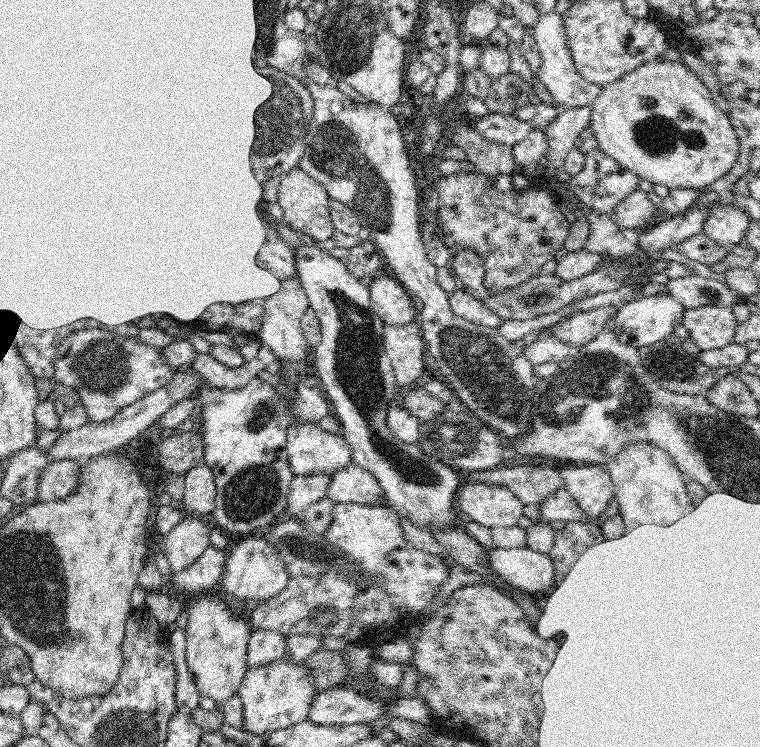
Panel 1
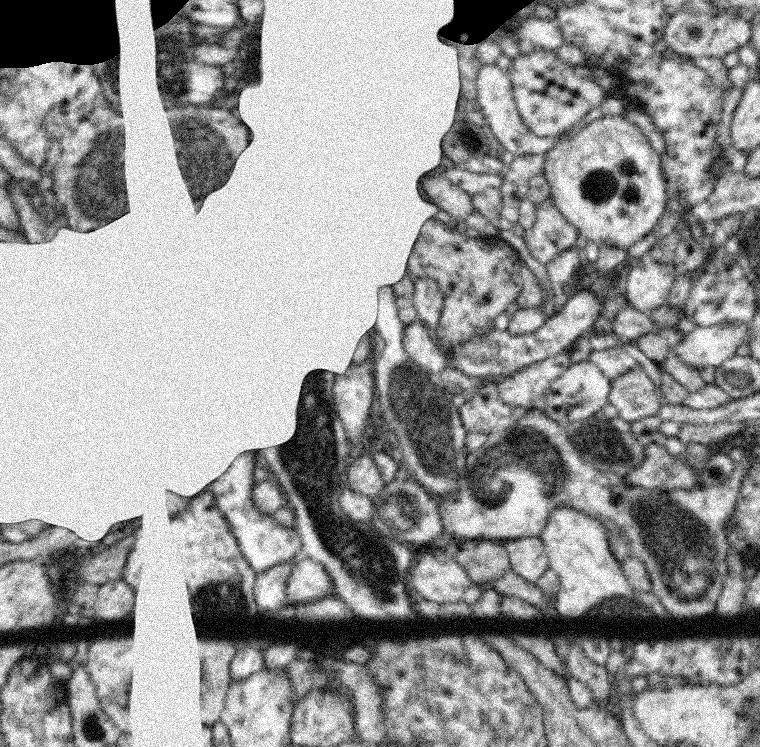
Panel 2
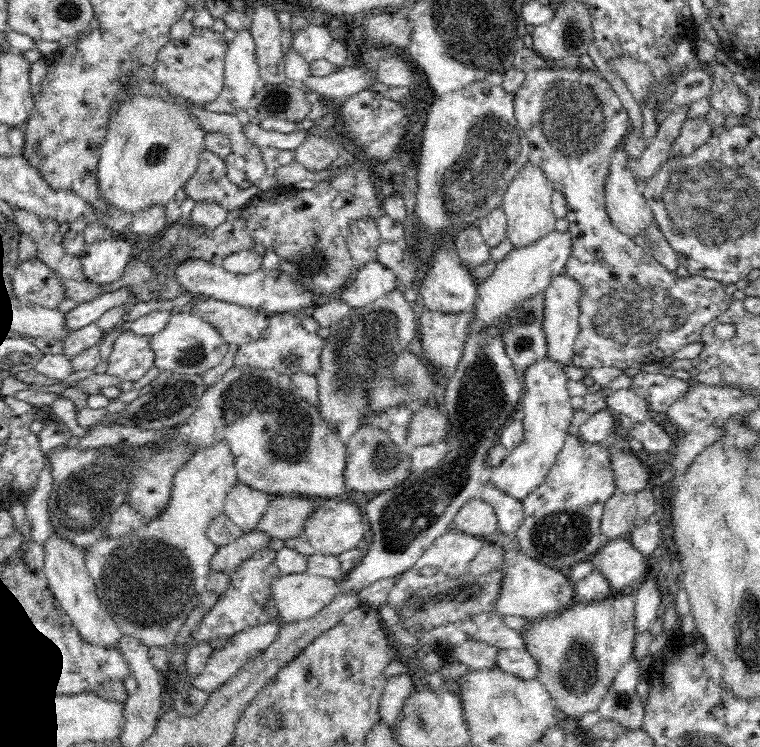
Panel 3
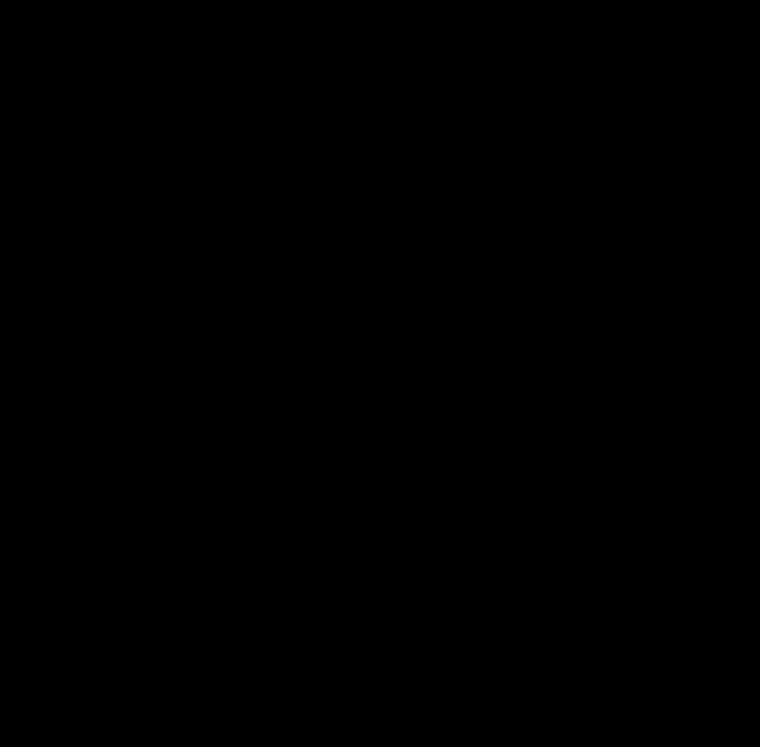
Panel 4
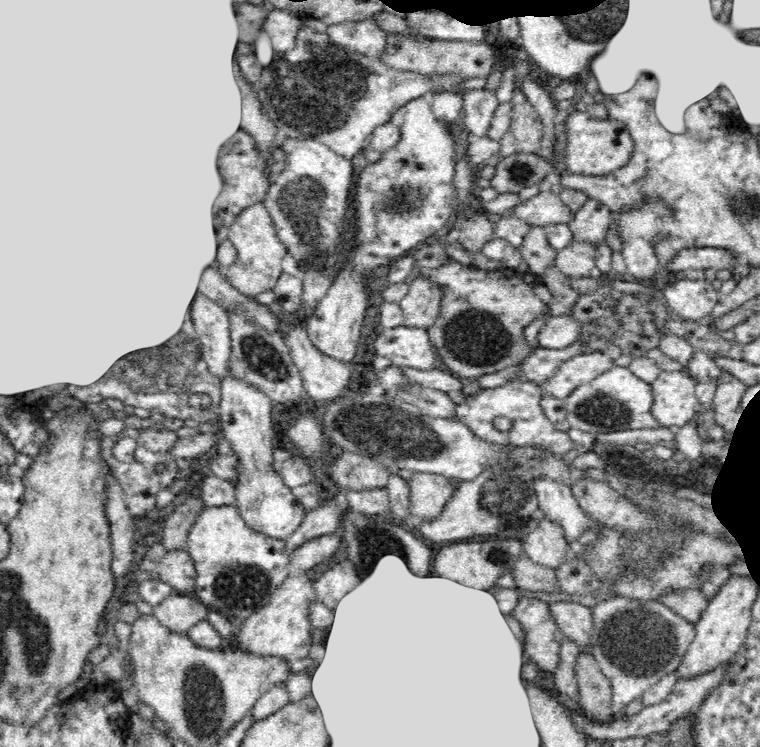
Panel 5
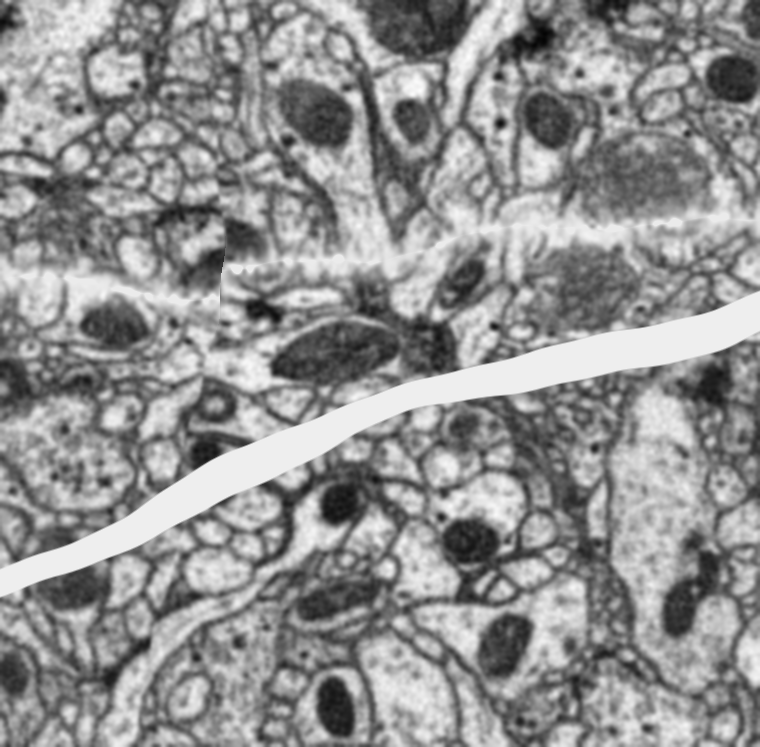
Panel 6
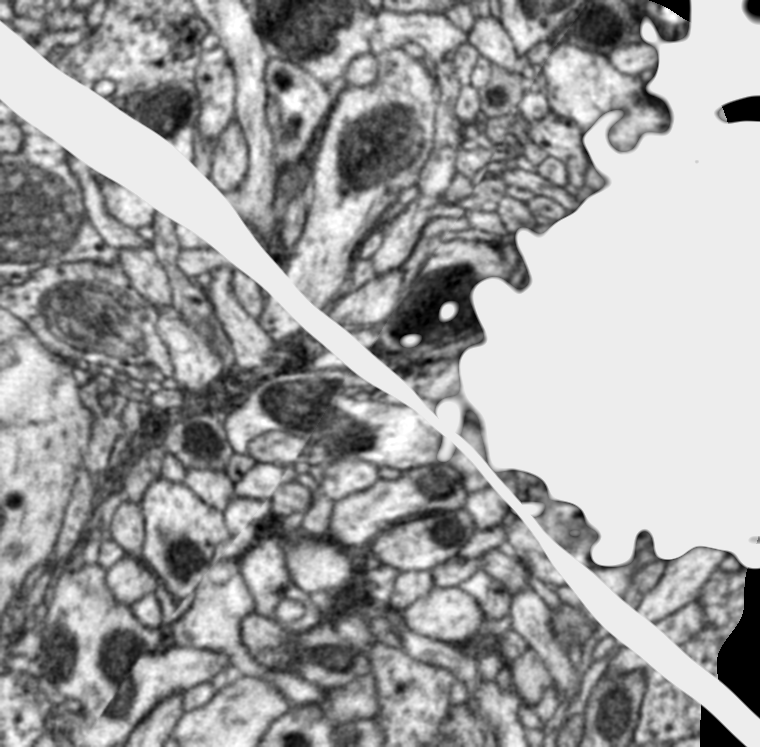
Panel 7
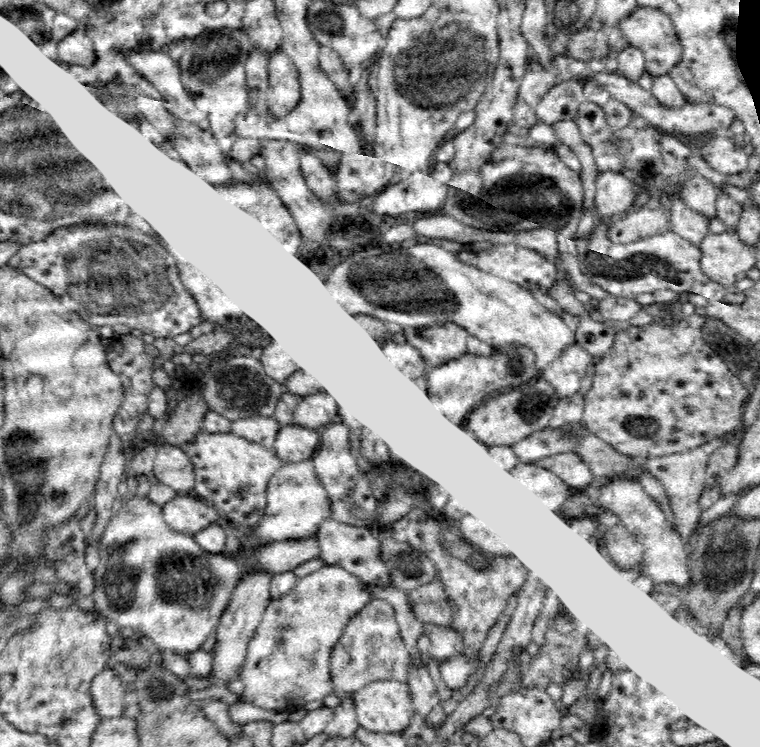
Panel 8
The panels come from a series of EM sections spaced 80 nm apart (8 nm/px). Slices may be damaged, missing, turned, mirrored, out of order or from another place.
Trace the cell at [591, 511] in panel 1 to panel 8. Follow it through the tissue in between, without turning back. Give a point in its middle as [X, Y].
[563, 373]

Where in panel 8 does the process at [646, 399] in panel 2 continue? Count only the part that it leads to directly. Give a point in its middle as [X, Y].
[722, 258]

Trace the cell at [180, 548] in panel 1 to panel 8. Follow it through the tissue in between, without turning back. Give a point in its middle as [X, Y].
[184, 514]

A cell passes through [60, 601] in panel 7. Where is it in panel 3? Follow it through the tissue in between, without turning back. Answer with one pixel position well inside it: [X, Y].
[579, 651]

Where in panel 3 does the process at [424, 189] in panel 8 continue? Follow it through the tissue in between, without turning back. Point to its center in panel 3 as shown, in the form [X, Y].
[374, 280]

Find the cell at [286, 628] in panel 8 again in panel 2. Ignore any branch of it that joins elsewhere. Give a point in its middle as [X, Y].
[257, 715]

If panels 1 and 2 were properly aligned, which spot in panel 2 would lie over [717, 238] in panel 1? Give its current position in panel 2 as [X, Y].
[633, 310]

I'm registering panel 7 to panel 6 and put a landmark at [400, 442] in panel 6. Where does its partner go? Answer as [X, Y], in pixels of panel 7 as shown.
[253, 469]

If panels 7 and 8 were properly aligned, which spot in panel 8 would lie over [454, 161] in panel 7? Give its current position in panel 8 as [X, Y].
[514, 85]

